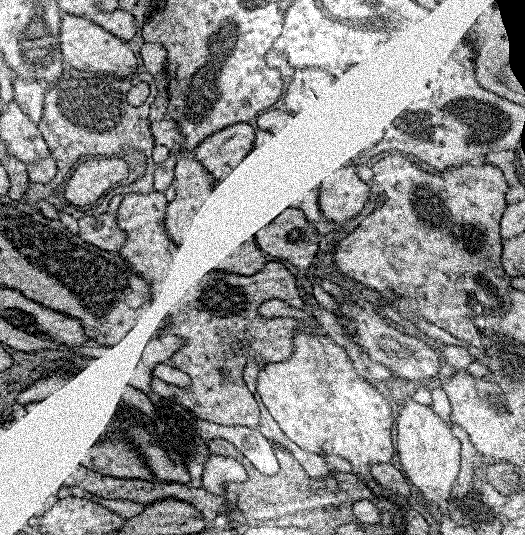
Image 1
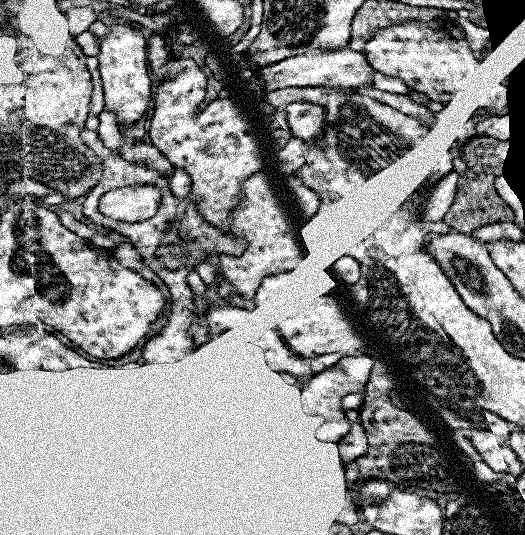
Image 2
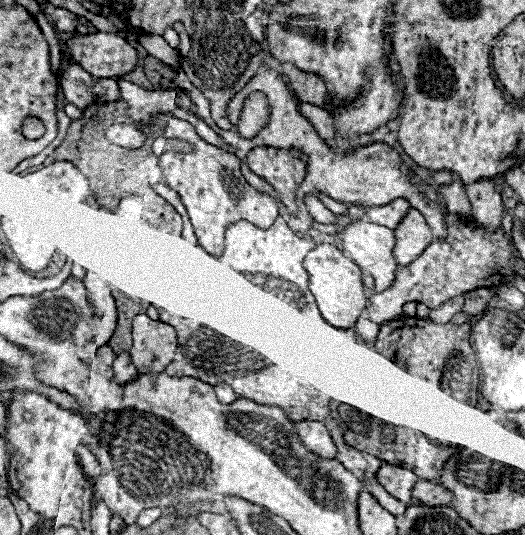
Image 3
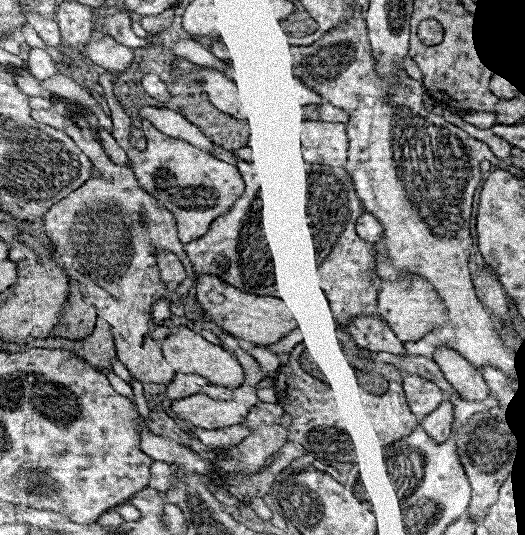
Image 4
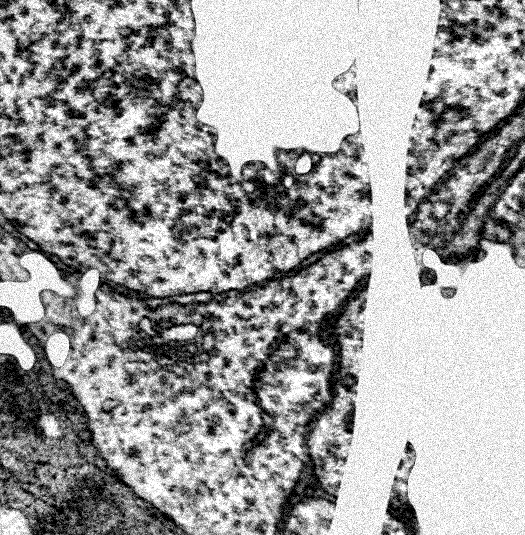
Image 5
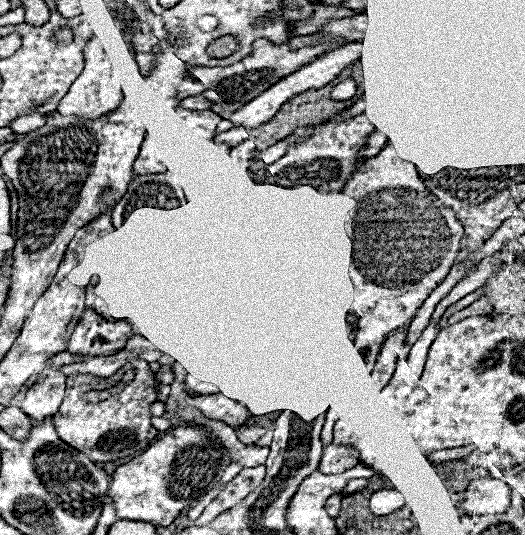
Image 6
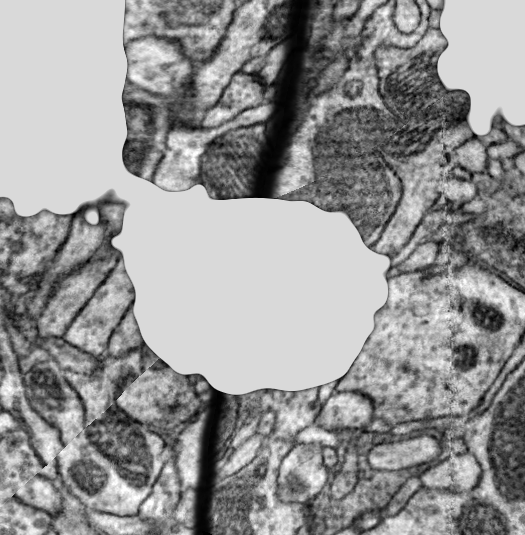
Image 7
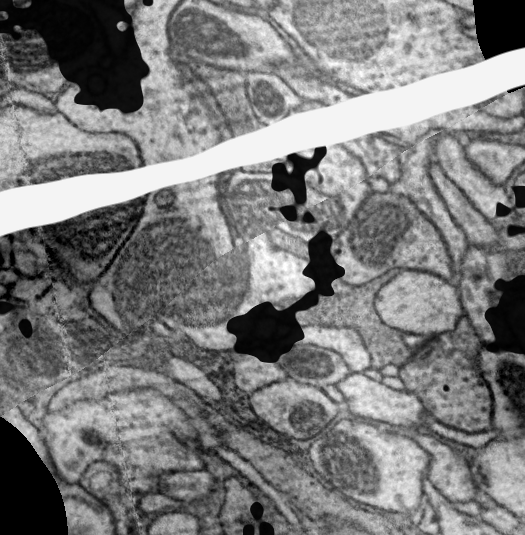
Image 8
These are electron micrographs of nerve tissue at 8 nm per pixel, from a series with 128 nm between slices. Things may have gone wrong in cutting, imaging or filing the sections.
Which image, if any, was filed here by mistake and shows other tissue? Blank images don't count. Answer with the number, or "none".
5

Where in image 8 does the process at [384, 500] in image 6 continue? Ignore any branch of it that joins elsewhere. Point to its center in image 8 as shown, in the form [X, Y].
[175, 532]

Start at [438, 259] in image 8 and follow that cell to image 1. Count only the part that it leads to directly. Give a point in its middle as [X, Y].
[214, 310]

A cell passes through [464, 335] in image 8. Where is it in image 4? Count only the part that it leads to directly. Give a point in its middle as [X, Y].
[377, 421]

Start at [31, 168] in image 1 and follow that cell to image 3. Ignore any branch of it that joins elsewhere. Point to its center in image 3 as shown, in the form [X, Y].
[353, 459]

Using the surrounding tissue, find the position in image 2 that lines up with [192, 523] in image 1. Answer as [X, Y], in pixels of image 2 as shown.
[304, 55]

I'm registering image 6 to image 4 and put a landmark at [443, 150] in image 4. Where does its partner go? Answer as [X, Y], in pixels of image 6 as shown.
[48, 151]

